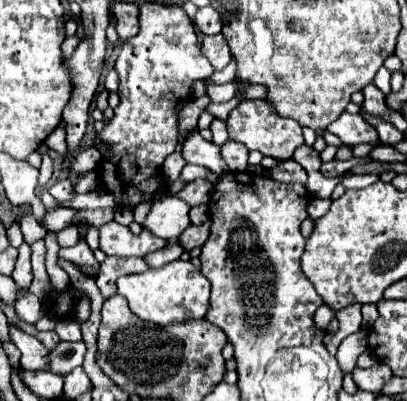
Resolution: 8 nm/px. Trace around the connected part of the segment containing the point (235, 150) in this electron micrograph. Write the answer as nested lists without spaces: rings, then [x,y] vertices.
[[[229,140],[229,142],[221,148],[221,154],[223,154],[227,166],[231,168],[231,172],[245,172],[245,170],[247,170],[247,156],[249,156],[247,146],[243,148],[243,144]]]

